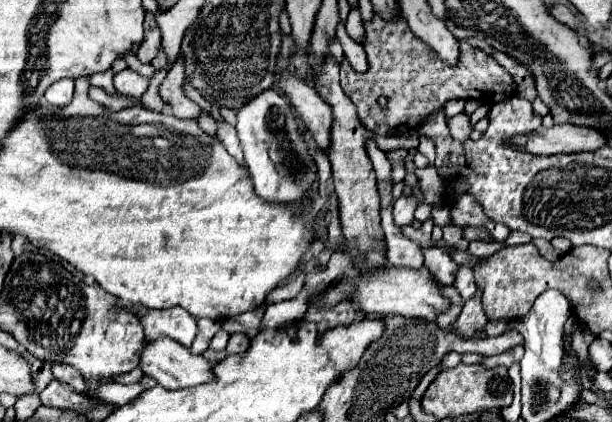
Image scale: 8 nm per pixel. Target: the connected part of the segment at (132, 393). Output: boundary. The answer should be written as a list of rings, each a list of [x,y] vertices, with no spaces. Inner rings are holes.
[[[108,383],[108,385],[102,385],[98,391],[96,391],[96,397],[104,399],[104,401],[110,401],[110,403],[116,403],[116,405],[126,405],[134,399],[138,399],[146,389],[136,383],[136,385],[122,385],[122,383]]]

